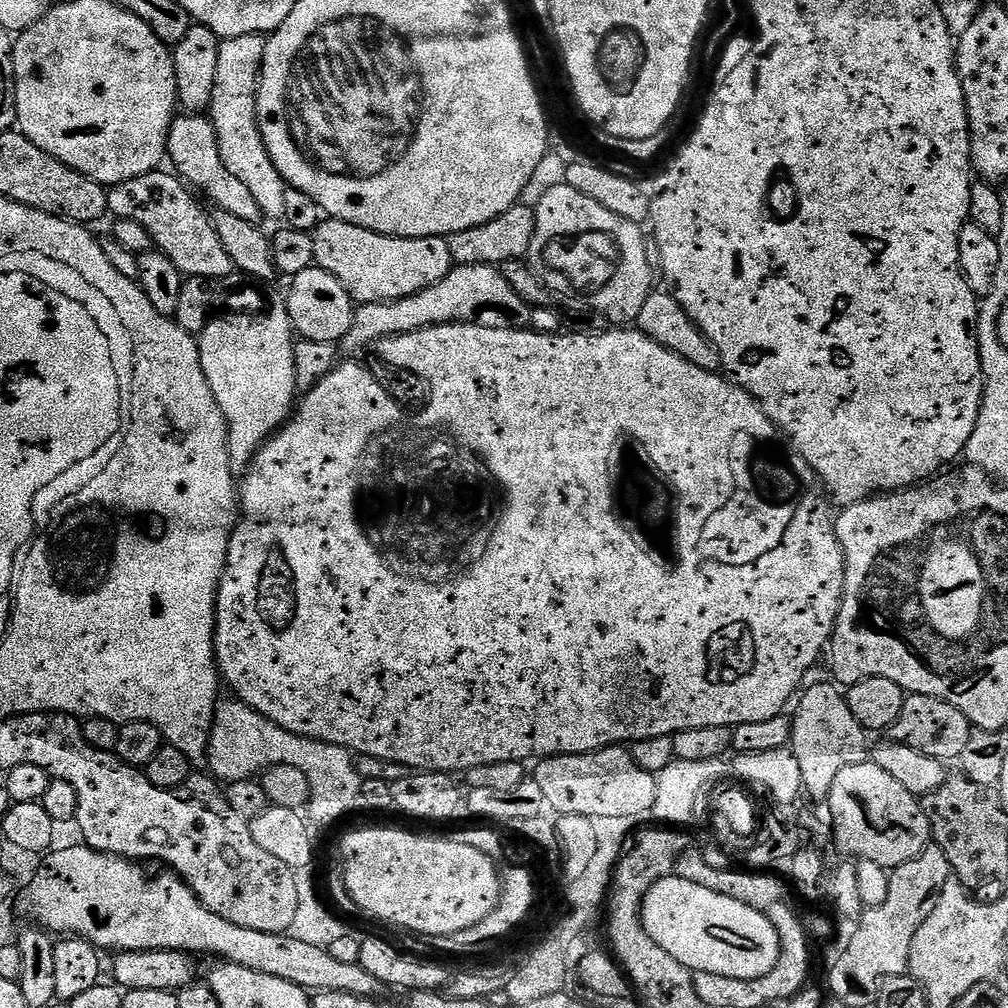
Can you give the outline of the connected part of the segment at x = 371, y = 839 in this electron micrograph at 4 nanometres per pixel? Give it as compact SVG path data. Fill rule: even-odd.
M360 828L357 832L348 832L341 838L338 856L344 863L346 890L349 891L350 898L357 904L361 913L369 912L370 915L377 916L378 919L385 920L388 924L397 924L400 928L421 932L425 938L458 934L462 930L474 926L474 922L482 922L482 918L486 918L486 914L490 914L490 910L494 910L494 906L500 900L502 876L498 868L496 872L497 861L493 857L482 854L482 850L474 850L474 846L466 846L455 838L439 840L436 836L419 836L416 832L403 832L400 828Z

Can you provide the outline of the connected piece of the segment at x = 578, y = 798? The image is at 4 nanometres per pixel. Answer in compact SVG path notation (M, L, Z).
M624 746L603 748L597 752L586 754L570 754L569 756L546 756L539 761L534 778L542 790L542 798L549 809L561 816L588 816L594 818L630 818L635 821L639 816L647 817L654 806L656 793L656 776L642 770L638 762L634 762L631 751Z

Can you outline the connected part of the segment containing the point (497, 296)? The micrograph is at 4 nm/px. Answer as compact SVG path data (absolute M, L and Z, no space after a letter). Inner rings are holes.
M462 264L429 288L407 296L405 300L394 300L382 304L360 304L353 311L352 325L342 341L342 347L348 354L360 354L378 340L390 336L399 336L402 332L413 332L415 328L430 328L434 324L454 324L468 322L479 314L483 308L497 308L508 312L513 325L527 329L532 322L532 308L510 286L499 267L491 264ZM364 348L364 349L363 349ZM361 351L361 352L360 352Z

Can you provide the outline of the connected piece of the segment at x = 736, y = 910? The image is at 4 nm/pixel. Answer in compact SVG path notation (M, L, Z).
M673 874L656 880L643 895L644 901L640 904L643 935L662 946L662 950L666 950L670 958L678 958L678 962L682 962L682 966L689 968L693 974L709 972L722 974L726 978L753 980L762 978L762 974L770 974L770 970L774 970L774 962L778 962L780 953L780 936L772 925L771 915L742 902L734 902L734 898L726 898L726 894L706 890L706 886L698 886L684 874Z

